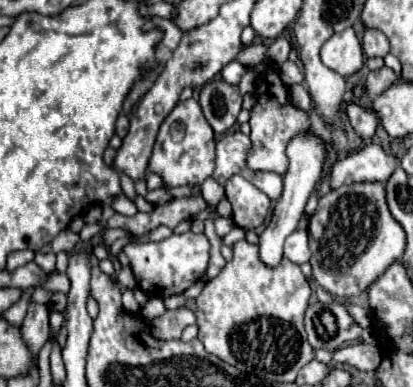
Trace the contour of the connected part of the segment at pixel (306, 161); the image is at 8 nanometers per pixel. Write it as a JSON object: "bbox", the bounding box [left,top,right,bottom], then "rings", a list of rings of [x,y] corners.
{"bbox":[258,130,328,268],"rings":[[[312,130],[310,132],[300,132],[298,136],[294,136],[286,148],[286,156],[288,156],[288,170],[284,174],[284,192],[280,196],[280,200],[276,202],[274,206],[274,212],[272,212],[272,220],[270,224],[266,226],[266,230],[260,234],[260,242],[258,242],[258,248],[260,248],[260,260],[268,266],[268,268],[276,268],[282,260],[282,246],[284,246],[284,240],[298,228],[298,222],[300,218],[304,216],[304,206],[308,202],[308,196],[314,192],[314,186],[318,184],[320,176],[322,176],[322,164],[326,160],[326,154],[328,154],[328,148],[326,148],[326,142],[316,136]]]}

